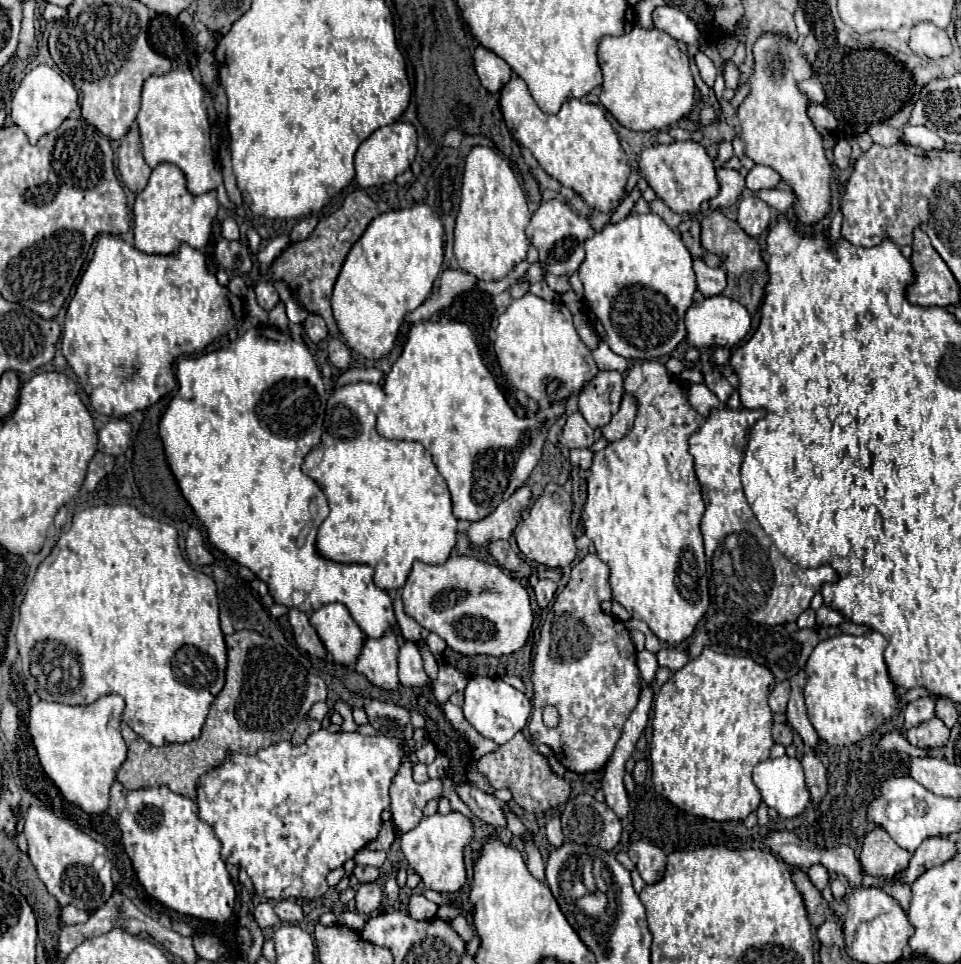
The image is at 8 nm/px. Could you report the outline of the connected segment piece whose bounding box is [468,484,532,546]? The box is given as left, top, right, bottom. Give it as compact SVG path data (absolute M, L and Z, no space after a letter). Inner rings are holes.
M522 484L508 500L500 502L498 508L488 514L484 520L470 524L468 536L474 546L488 546L492 540L508 540L522 518L522 512L532 502L532 490L528 484Z

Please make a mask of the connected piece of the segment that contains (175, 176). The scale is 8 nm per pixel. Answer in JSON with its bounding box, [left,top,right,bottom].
[132,164,216,254]

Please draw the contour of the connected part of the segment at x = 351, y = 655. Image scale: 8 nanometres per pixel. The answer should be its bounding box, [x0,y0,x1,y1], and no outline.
[310,604,366,664]

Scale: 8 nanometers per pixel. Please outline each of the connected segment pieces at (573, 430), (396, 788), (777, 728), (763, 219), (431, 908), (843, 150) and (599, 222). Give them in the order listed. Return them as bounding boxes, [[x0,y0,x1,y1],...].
[[560,412,596,448],[390,746,442,832],[772,724,792,746],[738,196,770,236],[408,894,438,920],[834,140,852,170],[590,212,612,232]]

